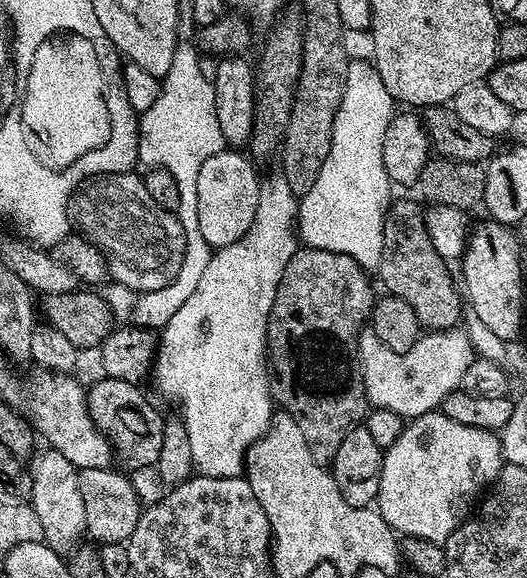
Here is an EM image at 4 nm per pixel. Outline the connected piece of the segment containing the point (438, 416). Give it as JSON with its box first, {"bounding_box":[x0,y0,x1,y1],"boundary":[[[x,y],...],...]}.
{"bounding_box":[375,409,503,544],"boundary":[[[440,409],[406,421],[399,440],[395,440],[395,444],[388,446],[383,453],[385,459],[375,503],[377,513],[387,520],[389,527],[398,535],[421,537],[438,544],[444,544],[451,532],[455,532],[455,528],[459,528],[470,517],[478,501],[477,493],[492,487],[503,465],[501,440],[494,431],[475,428],[471,424],[459,424],[459,420],[451,420],[451,416],[441,413]]]}

